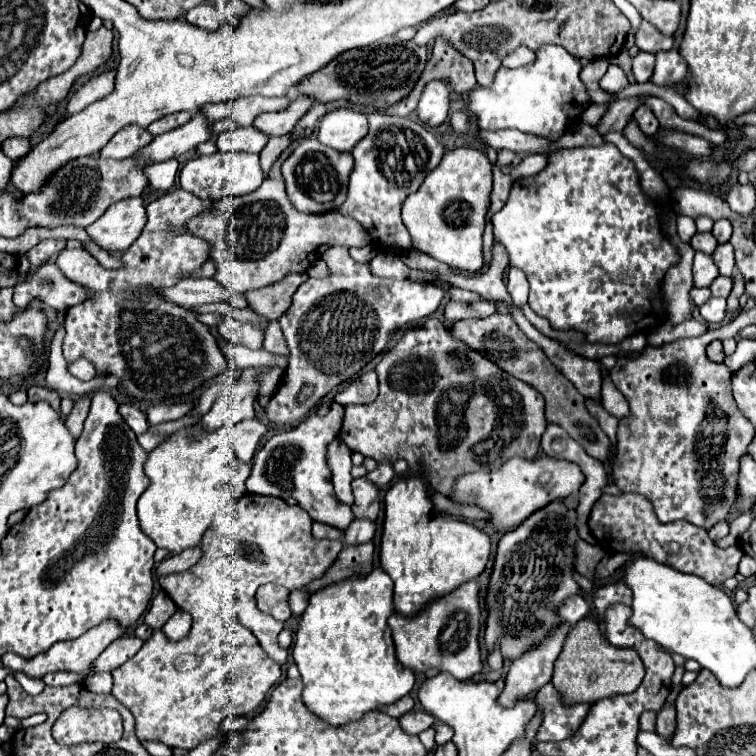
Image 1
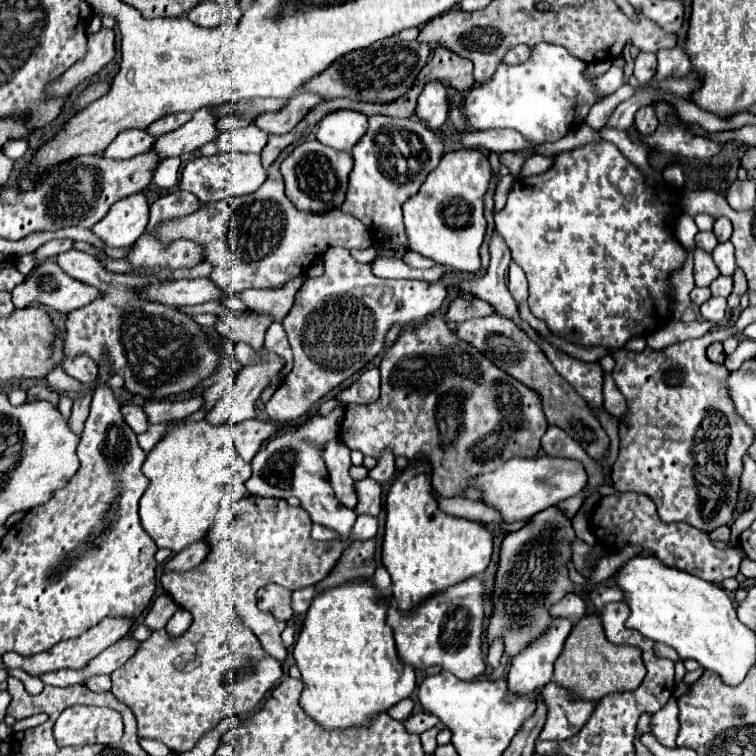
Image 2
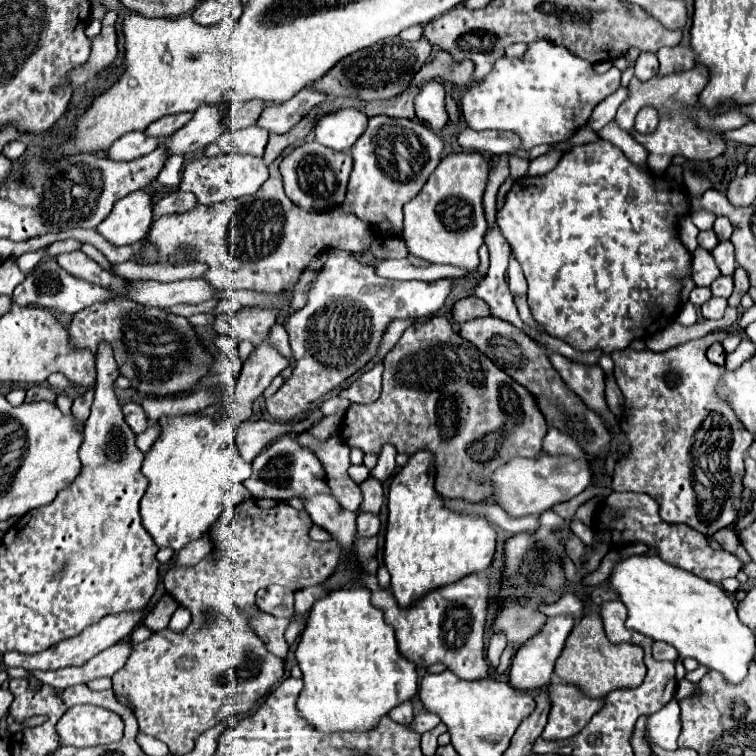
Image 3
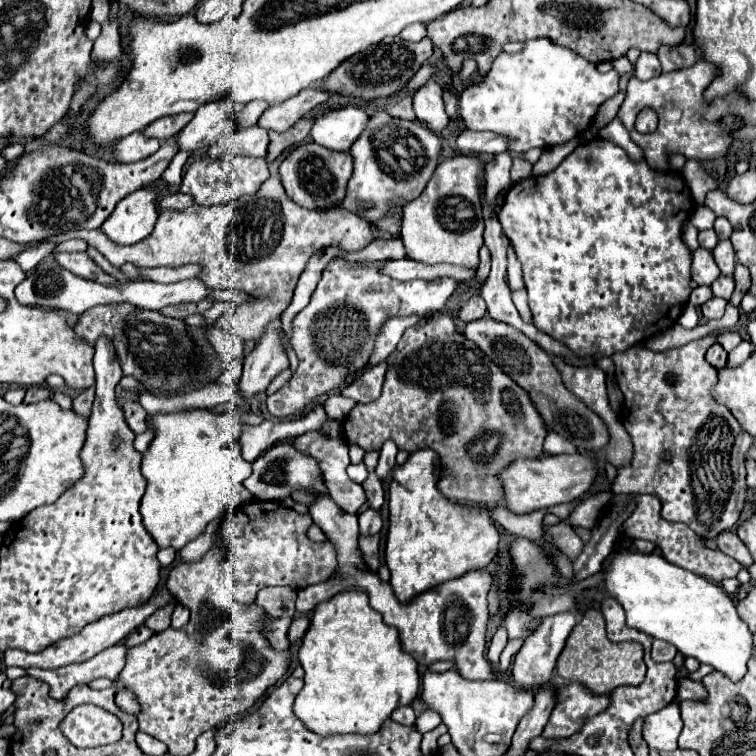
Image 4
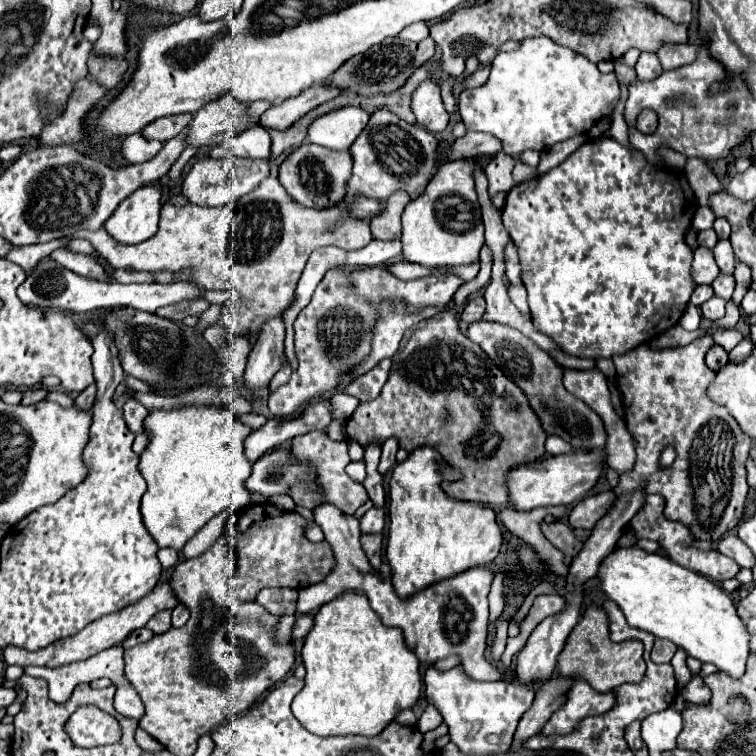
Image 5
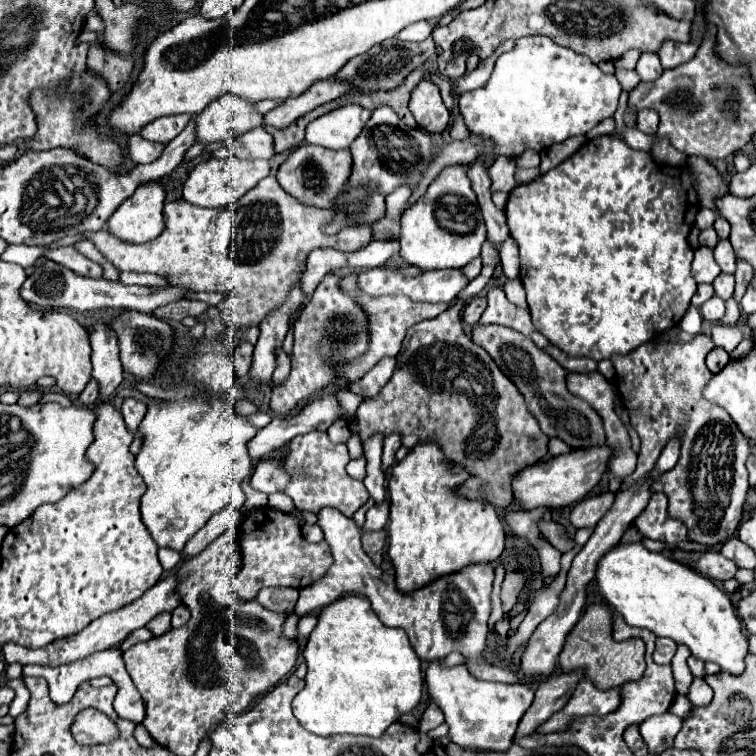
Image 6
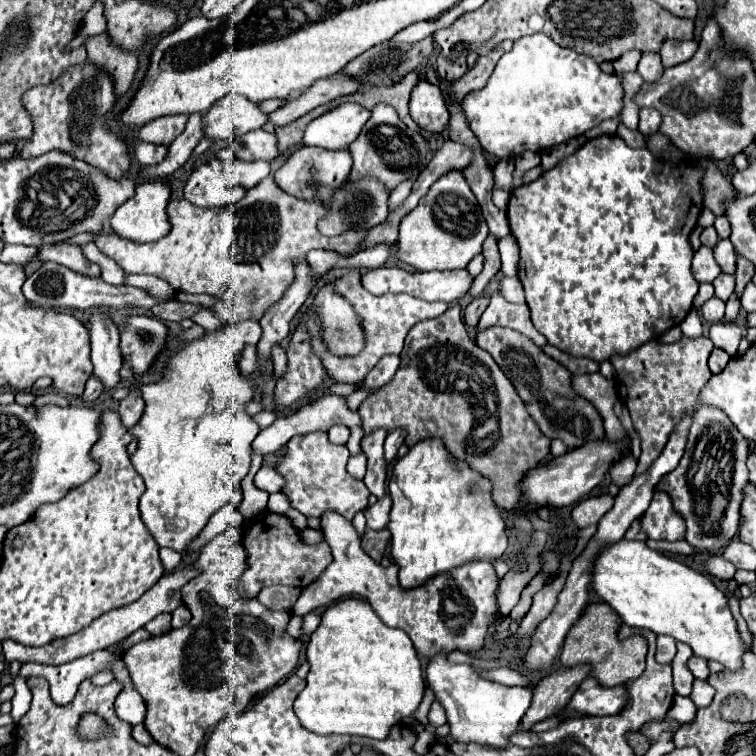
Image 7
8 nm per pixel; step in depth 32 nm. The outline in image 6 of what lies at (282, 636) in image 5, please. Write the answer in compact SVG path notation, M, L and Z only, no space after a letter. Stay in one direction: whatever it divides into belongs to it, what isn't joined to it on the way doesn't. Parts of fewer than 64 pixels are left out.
M290 614L286 618L284 628L282 628L282 636L284 638L294 638L294 636L297 636L298 620L299 617L296 614Z

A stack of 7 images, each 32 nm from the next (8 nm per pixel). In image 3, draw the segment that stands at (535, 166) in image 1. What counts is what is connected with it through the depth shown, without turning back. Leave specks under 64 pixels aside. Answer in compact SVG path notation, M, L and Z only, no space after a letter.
M554 150L554 152L550 152L550 154L544 154L544 156L538 156L538 158L530 160L530 162L528 162L528 176L538 176L538 174L550 172L550 170L556 166L556 162L560 160L562 154L564 154L564 152Z

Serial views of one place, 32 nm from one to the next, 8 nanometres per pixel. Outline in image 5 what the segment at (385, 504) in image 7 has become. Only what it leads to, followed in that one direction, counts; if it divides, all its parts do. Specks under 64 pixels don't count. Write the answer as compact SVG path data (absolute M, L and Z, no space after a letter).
M370 508L360 520L362 534L382 532L382 528L384 528L384 508Z

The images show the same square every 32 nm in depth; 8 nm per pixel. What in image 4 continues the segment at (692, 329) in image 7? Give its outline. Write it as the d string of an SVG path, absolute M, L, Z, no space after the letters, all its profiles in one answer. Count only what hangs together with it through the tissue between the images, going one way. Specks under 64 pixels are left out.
M688 302L688 304L684 306L684 312L680 314L678 324L680 324L680 326L684 326L684 328L694 328L694 326L698 324L698 312L696 312L694 304L690 304L690 302Z

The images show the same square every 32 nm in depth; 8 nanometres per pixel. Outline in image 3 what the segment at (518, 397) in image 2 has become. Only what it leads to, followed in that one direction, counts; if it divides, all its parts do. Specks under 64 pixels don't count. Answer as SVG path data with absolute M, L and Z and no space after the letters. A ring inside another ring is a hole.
M430 316L426 322L406 328L402 338L398 340L396 348L392 348L392 352L388 352L388 356L384 356L384 376L382 376L382 394L380 394L380 398L376 402L372 402L372 404L352 404L348 408L348 412L344 414L344 420L342 420L342 426L340 426L340 436L350 448L360 448L364 454L374 454L374 456L380 454L380 448L384 444L392 444L398 454L406 454L406 456L412 456L416 450L424 448L434 456L434 466L436 466L434 488L436 488L436 492L440 496L444 496L444 498L466 498L470 502L488 502L488 488L482 486L482 478L486 478L498 466L506 464L508 460L512 460L516 456L536 458L540 454L540 450L542 450L542 438L544 438L546 430L548 430L548 424L546 424L540 408L536 408L536 400L532 400L530 392L522 384L516 384L516 380L512 380L504 370L500 370L492 360L488 360L476 346L462 340L452 330L452 324L450 324L450 320L446 316ZM440 368L454 368L454 378L440 380Z

